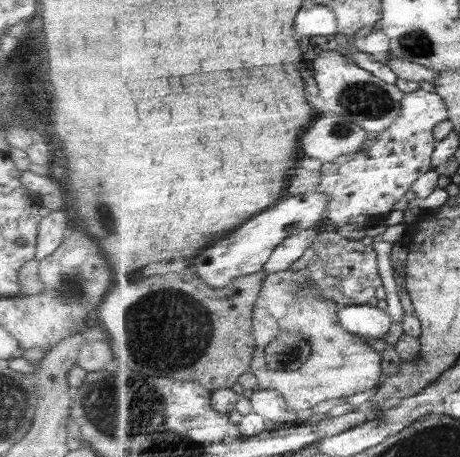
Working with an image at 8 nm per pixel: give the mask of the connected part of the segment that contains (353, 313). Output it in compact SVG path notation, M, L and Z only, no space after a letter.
M371 305L340 306L335 319L361 337L384 338L392 326L392 317L386 309Z

